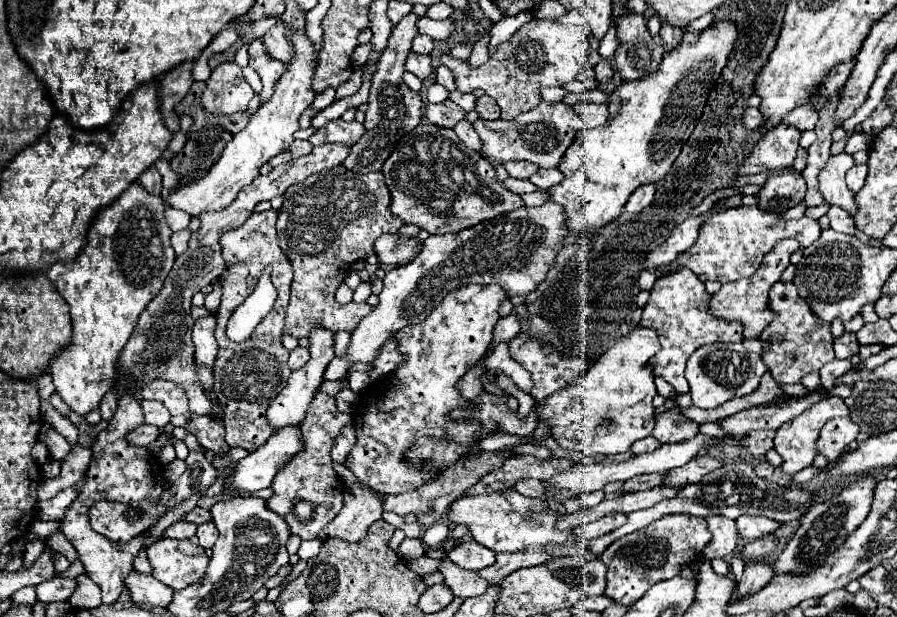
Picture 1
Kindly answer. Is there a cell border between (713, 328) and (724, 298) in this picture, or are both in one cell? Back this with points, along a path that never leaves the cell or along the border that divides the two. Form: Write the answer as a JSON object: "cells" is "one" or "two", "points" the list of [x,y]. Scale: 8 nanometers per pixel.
{"cells":"two","points":[[710,295],[710,299],[708,300],[707,313],[710,313],[711,317],[717,319],[726,319],[727,321],[741,322],[743,326],[744,338]]}

